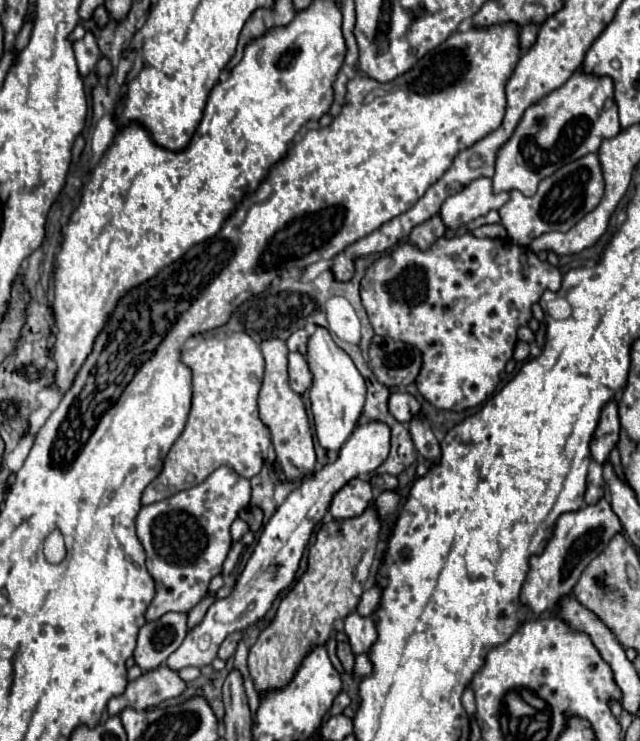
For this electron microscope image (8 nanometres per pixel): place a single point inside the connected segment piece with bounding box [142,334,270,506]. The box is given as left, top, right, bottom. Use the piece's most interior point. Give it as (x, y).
(223, 429)

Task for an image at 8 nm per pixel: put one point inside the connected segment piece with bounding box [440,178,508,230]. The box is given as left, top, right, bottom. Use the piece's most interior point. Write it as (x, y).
(476, 199)

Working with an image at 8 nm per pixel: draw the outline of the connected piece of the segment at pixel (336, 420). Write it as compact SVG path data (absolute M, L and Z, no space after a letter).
M316 328L316 334L308 340L308 364L314 374L312 388L310 388L310 402L312 402L312 414L314 414L314 426L320 446L326 452L336 452L342 448L342 444L348 440L348 436L354 432L358 418L364 408L364 396L366 386L364 378L356 370L350 356L340 350L334 340L330 338L326 328Z

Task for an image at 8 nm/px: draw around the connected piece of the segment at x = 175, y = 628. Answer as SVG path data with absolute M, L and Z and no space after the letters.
M168 612L156 622L146 622L138 634L138 646L134 650L134 660L142 672L150 672L166 662L166 658L178 650L186 638L186 614Z

